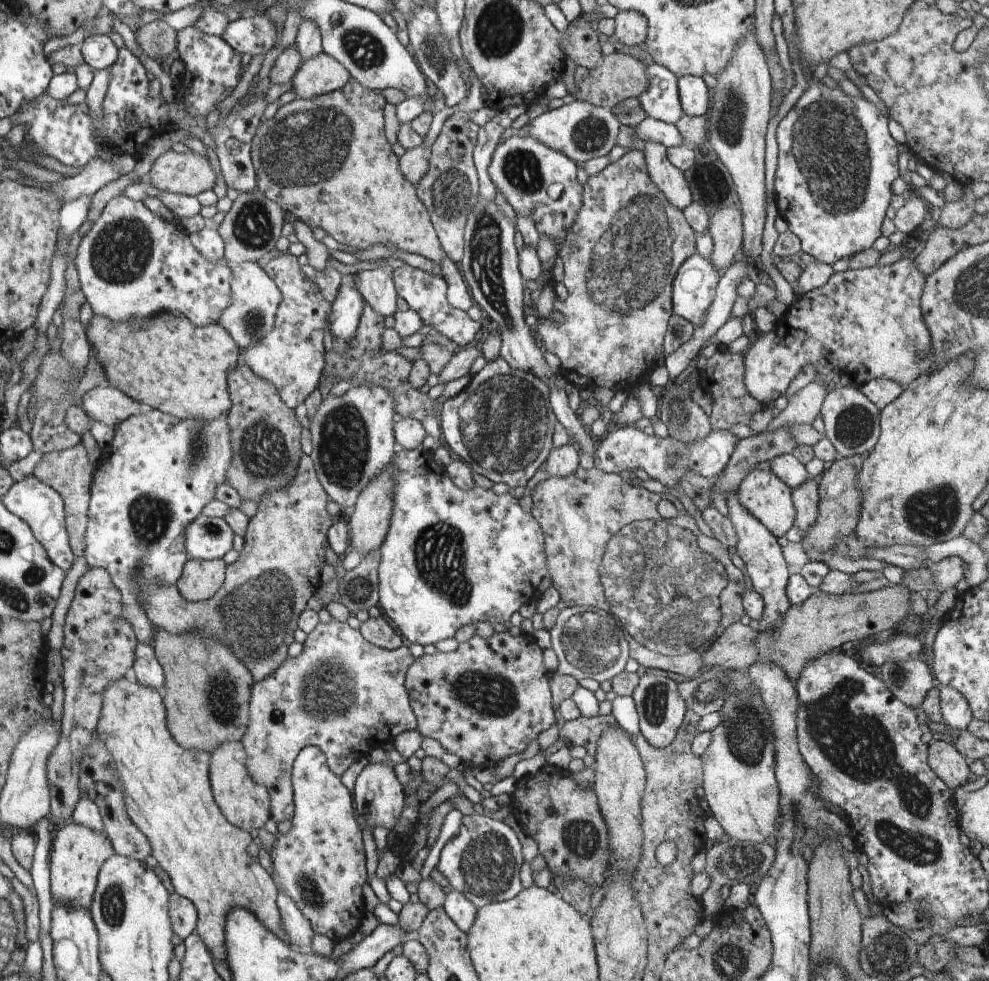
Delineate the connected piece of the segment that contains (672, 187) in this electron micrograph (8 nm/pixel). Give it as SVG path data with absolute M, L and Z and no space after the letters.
M648 141L643 153L646 154L649 178L653 179L670 203L683 211L692 202L692 195L684 172L669 161L668 148Z

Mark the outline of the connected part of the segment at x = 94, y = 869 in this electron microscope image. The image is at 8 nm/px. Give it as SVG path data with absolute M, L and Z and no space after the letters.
M69 820L57 830L51 845L49 871L51 896L54 898L54 903L62 901L88 909L93 901L98 870L116 852L113 849L112 840L104 832L95 831Z

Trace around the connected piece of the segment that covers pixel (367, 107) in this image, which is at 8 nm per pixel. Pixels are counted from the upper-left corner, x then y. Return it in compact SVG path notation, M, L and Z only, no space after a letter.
M351 78L344 88L333 93L328 93L321 97L312 97L310 100L295 99L280 107L273 118L258 127L253 138L251 160L254 166L256 166L256 171L259 173L256 176L257 187L270 200L280 204L284 213L292 213L311 229L315 226L320 226L336 242L353 246L355 249L358 248L358 250L366 249L373 244L388 244L388 242L392 242L392 244L396 244L400 251L421 254L424 258L428 258L428 260L432 260L432 262L440 265L447 254L442 250L440 239L438 238L436 228L433 226L429 211L422 204L420 196L416 196L414 184L399 169L399 156L392 151L391 144L388 143L386 134L384 134L384 106L386 106L386 103L388 102L381 91L368 90Z

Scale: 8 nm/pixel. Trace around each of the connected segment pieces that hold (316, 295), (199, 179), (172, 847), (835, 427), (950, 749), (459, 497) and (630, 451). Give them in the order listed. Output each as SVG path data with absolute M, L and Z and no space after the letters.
M280 254L278 258L273 258L264 266L266 274L270 278L278 278L278 287L281 291L281 304L278 311L278 326L273 326L273 330L261 341L248 349L242 349L241 360L246 363L254 372L263 379L269 380L278 389L280 398L291 408L300 406L308 394L318 386L320 376L325 371L324 368L324 330L326 330L326 318L332 312L333 303L328 302L320 290L314 286L314 282L302 274L300 264L295 255Z
M169 149L151 158L145 180L164 193L199 195L212 189L216 174L206 157Z
M125 675L112 681L103 692L101 715L93 738L94 736L103 742L106 750L109 750L109 762L113 763L113 773L121 782L129 817L152 843L153 863L158 862L168 872L176 893L186 897L197 908L195 932L201 936L205 945L210 947L214 958L227 964L225 922L234 907L252 911L272 933L290 943L281 930L280 911L276 908L276 884L272 882L272 876L266 869L246 850L252 844L250 834L234 826L212 796L212 779L208 778L210 754L198 749L187 749L178 744L168 727L162 694L154 690L154 687L144 686L136 680L128 680Z
M846 386L827 393L821 406L825 436L838 451L839 457L865 456L877 443L880 434L879 408L859 388Z
M932 741L928 747L930 768L948 788L956 790L968 783L970 767L966 763L966 757L952 743Z
M422 446L412 450L397 448L393 460L394 466L390 470L395 482L394 513L389 524L389 532L379 548L381 552L381 568L378 569L378 578L381 578L380 608L394 622L398 630L405 634L408 642L418 643L423 646L427 644L435 645L438 641L451 639L455 636L458 629L466 625L476 625L479 620L488 620L491 624L508 622L510 616L514 612L518 612L522 604L528 604L530 598L535 600L535 602L539 600L534 598L534 594L538 590L540 580L548 574L544 531L541 529L538 521L532 516L532 513L528 514L528 512L522 510L522 506L518 504L520 500L512 497L509 493L496 495L492 489L484 490L484 488L476 484L474 489L463 491L449 477L445 466L436 461L430 462L430 458L432 456L428 456Z
M634 426L614 427L598 440L595 448L594 462L596 468L606 472L614 470L620 473L623 469L631 472L641 468L646 471L649 478L659 480L664 486L671 489L679 484L681 476L688 473L698 473L702 476L716 477L729 464L730 454L737 446L738 438L728 430L712 430L705 439L678 440L656 435L648 436L644 431L637 430Z

